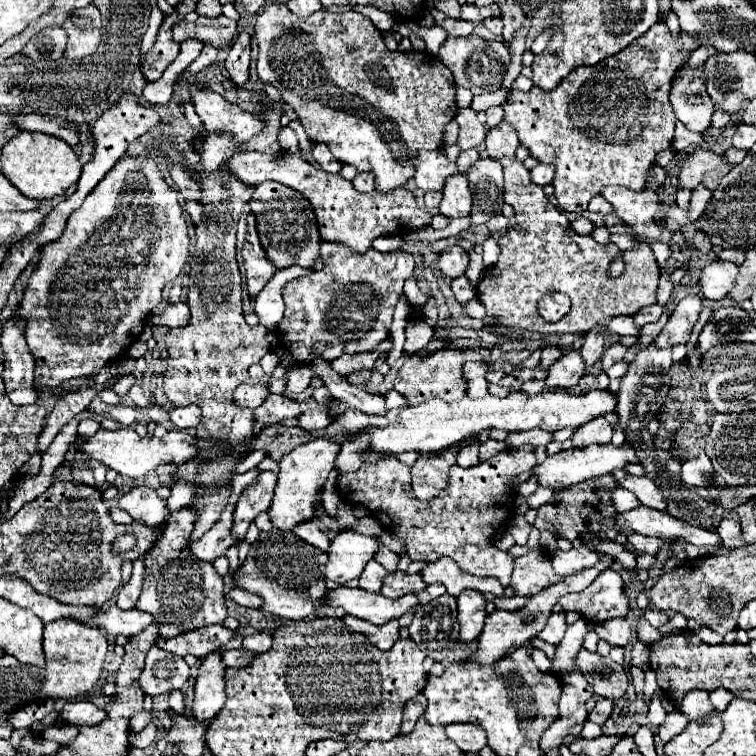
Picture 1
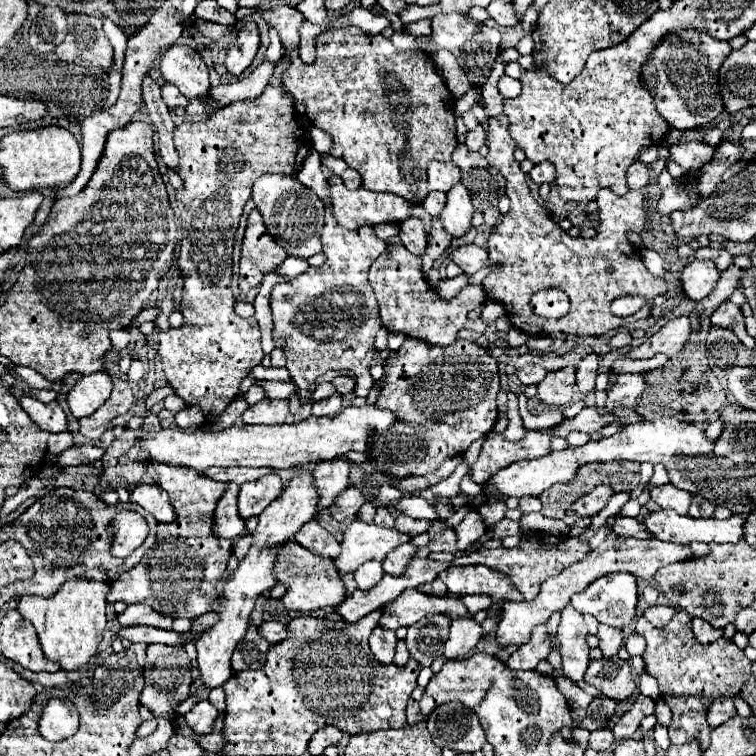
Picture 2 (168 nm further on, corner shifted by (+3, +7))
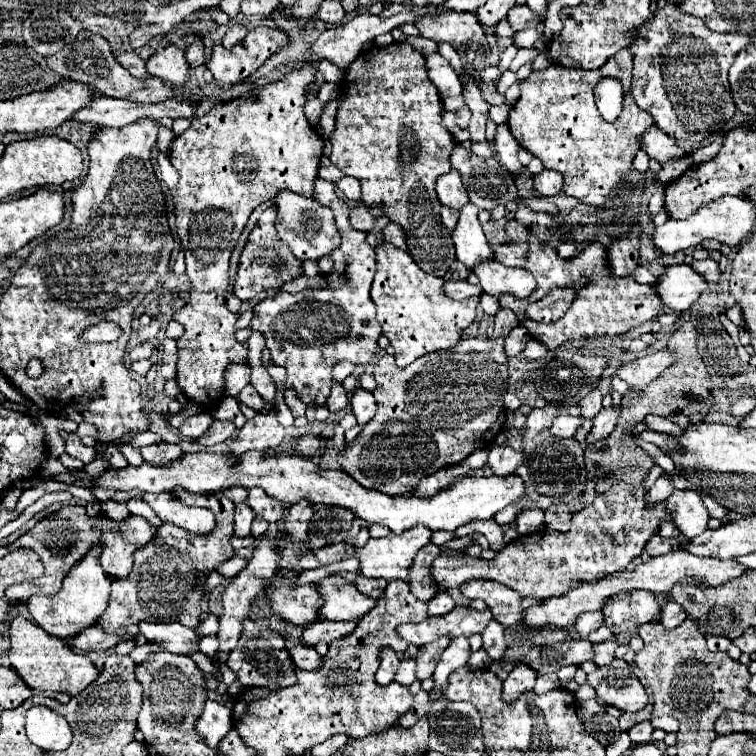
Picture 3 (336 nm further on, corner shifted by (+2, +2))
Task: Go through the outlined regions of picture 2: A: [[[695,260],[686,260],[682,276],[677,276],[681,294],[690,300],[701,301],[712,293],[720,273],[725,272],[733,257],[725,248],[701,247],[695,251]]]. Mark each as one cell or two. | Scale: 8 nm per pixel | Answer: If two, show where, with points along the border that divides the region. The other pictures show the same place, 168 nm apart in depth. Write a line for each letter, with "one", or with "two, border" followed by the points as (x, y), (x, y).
A: two, border (696, 259), (710, 260), (720, 272)

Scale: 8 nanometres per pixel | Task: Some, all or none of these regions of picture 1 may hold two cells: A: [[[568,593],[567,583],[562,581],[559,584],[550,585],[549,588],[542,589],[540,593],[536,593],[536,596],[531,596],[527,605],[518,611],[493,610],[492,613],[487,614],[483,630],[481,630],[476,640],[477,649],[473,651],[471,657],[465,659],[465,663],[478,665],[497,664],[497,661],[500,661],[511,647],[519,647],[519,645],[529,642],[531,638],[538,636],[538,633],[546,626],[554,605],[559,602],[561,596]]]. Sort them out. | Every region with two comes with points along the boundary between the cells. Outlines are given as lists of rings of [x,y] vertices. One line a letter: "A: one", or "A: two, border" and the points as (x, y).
A: one

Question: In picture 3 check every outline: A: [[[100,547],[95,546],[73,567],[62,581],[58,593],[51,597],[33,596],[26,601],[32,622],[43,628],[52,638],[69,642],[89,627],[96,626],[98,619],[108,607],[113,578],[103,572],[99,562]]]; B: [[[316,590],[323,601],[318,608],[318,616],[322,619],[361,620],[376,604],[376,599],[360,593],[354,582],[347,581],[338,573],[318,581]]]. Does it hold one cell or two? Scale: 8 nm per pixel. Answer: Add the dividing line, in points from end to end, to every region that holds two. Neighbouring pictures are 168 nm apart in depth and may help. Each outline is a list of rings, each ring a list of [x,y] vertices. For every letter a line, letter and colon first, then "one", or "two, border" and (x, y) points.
A: one
B: one

